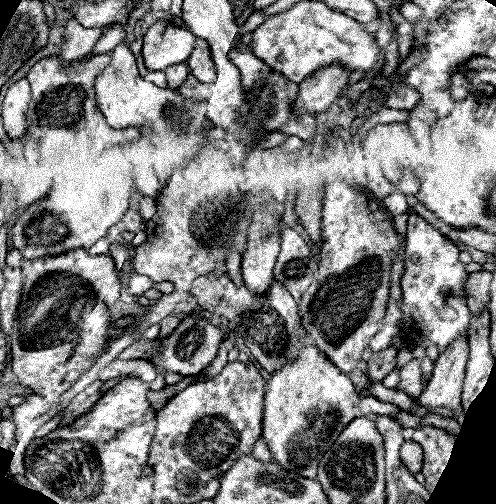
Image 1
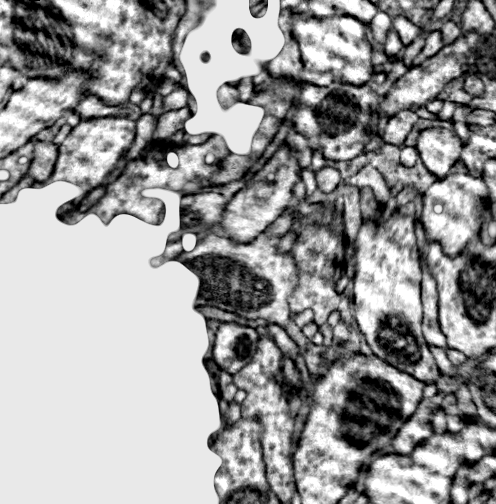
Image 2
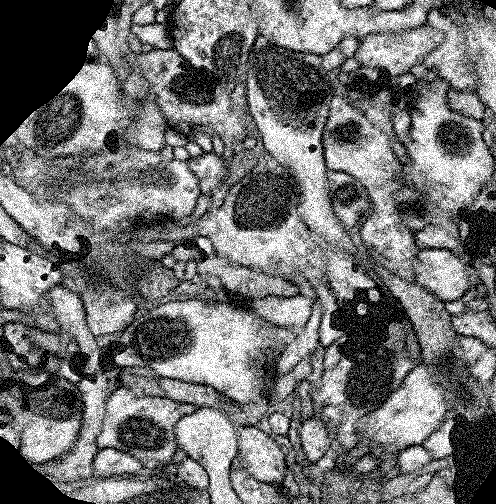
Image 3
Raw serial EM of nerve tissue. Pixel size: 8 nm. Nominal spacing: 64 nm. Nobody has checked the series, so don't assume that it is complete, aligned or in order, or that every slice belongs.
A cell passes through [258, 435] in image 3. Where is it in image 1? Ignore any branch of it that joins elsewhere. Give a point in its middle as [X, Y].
[164, 43]

